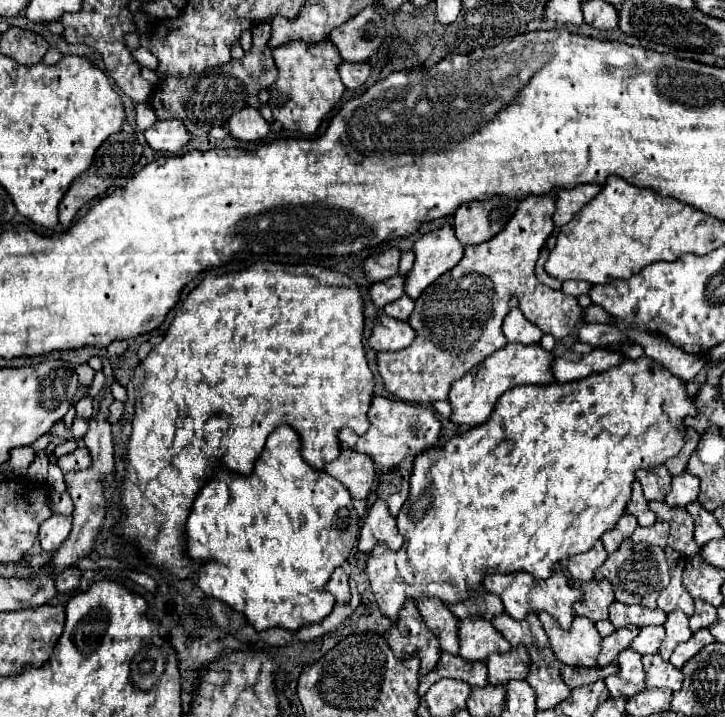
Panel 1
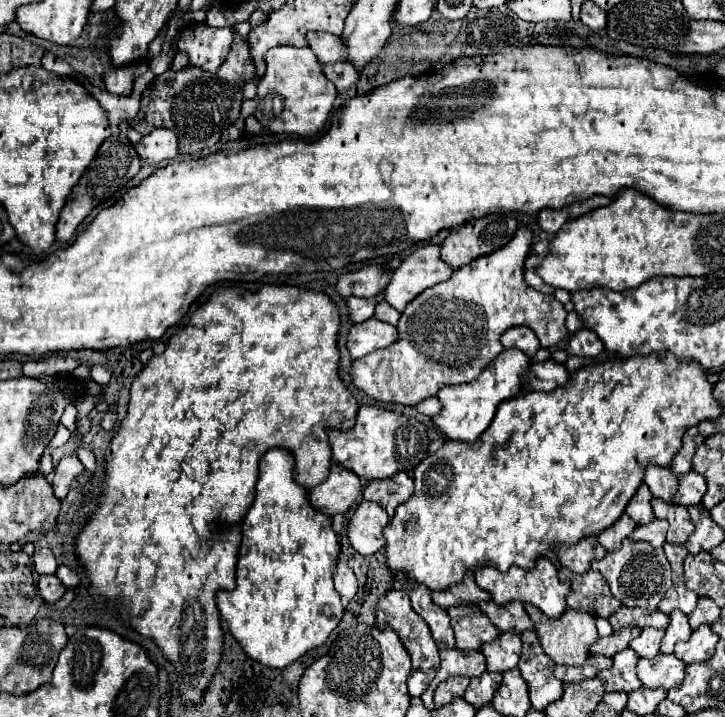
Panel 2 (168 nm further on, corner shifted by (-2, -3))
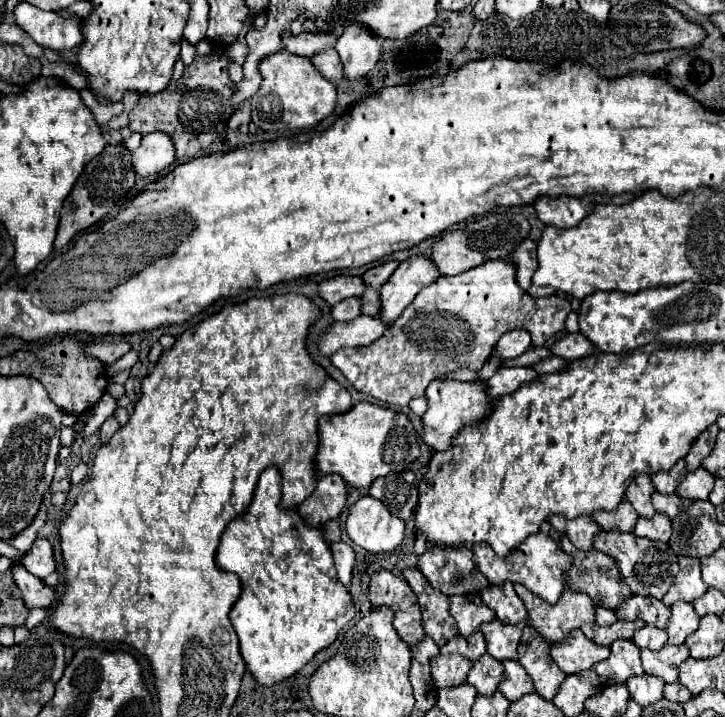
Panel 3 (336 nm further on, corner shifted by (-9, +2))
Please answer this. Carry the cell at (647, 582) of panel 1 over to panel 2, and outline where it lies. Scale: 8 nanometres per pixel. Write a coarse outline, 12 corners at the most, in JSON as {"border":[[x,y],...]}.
{"border":[[624,539],[592,569],[626,607],[656,611],[672,587],[664,549]]}

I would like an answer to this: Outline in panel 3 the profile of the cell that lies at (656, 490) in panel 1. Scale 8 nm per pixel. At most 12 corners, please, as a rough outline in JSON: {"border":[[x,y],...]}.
{"border":[[685,460],[651,476],[657,492],[675,494],[685,480]]}

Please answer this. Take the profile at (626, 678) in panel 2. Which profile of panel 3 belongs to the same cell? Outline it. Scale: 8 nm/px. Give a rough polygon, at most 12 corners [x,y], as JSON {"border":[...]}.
{"border":[[615,640],[611,656],[593,666],[605,686],[645,676],[641,648]]}

